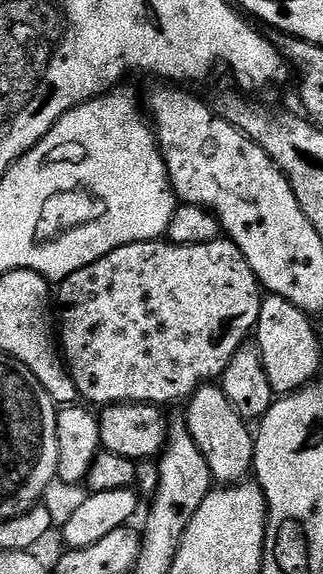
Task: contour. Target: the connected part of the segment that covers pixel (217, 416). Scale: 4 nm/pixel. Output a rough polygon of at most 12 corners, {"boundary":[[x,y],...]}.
{"boundary":[[215,382],[186,401],[187,429],[211,479],[246,481],[255,467],[248,421]]}

